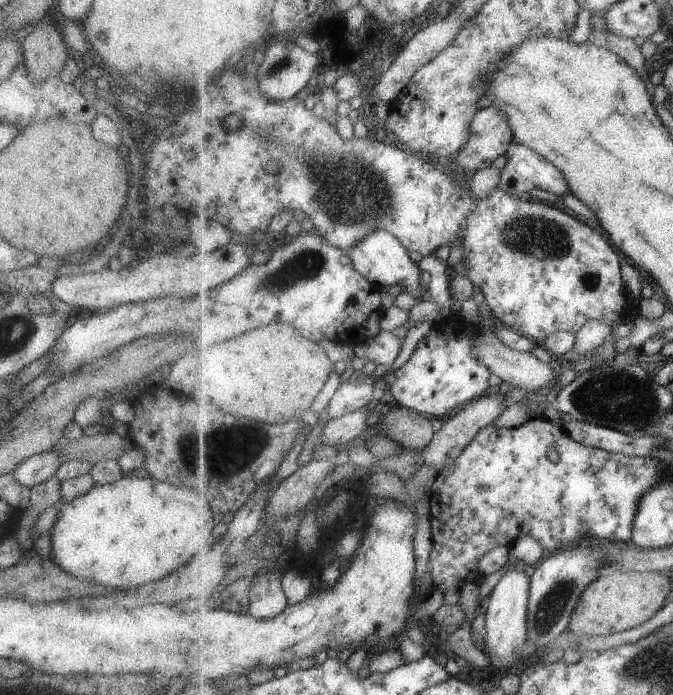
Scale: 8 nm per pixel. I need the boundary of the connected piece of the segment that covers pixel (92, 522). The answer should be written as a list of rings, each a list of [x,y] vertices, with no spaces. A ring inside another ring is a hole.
[[[126,475],[110,484],[95,485],[87,493],[78,495],[72,500],[64,502],[59,508],[58,518],[55,520],[54,526],[49,534],[51,538],[51,559],[68,574],[79,578],[81,581],[90,581],[98,583],[104,587],[112,587],[114,589],[128,589],[130,584],[148,584],[148,582],[156,582],[160,578],[164,578],[166,574],[174,572],[180,565],[185,565],[194,556],[200,553],[208,554],[210,549],[216,544],[221,533],[221,528],[217,522],[216,513],[214,512],[210,497],[206,493],[205,497],[201,497],[199,493],[195,493],[190,487],[177,487],[170,483],[163,483],[155,478],[138,478],[132,475]]]

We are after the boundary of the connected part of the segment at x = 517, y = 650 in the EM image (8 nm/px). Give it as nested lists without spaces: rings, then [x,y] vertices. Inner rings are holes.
[[[510,568],[490,593],[490,606],[486,613],[486,651],[491,663],[497,667],[512,668],[524,656],[524,646],[529,639],[531,580],[524,572]]]

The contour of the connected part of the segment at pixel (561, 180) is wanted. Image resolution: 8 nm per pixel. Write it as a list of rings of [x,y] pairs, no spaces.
[[[514,142],[505,156],[507,163],[502,169],[498,188],[515,195],[529,193],[536,188],[560,197],[566,192],[572,193],[562,169],[541,152]]]

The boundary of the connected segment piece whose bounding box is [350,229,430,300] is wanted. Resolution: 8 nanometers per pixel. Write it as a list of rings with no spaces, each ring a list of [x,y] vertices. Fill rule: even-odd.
[[[378,229],[375,233],[367,236],[360,243],[350,250],[356,268],[368,280],[373,281],[381,288],[388,288],[390,286],[403,286],[405,292],[413,294],[419,300],[430,292],[430,288],[426,289],[420,284],[422,280],[422,270],[418,265],[418,257],[406,248],[402,241],[391,232],[384,229]]]

